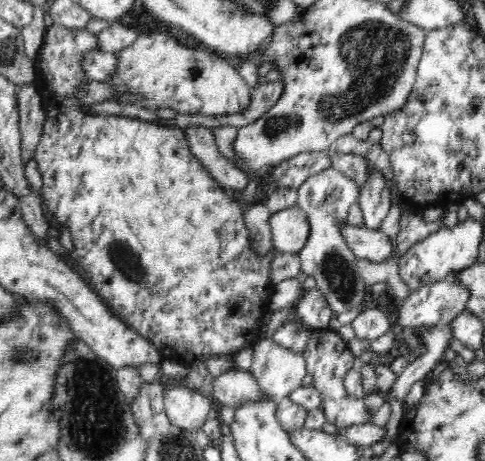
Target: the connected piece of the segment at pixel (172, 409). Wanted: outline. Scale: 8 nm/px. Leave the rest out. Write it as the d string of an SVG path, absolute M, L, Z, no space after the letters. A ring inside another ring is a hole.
M192 385L164 388L163 401L170 423L193 435L202 427L211 406L214 405Z

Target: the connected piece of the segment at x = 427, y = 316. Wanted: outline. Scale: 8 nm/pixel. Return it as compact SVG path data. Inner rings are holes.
M454 280L434 281L419 286L415 291L410 290L402 304L396 302L399 306L398 319L391 328L398 326L400 330L415 330L418 333L422 329L452 324L456 316L460 316L467 309L469 296L466 288Z

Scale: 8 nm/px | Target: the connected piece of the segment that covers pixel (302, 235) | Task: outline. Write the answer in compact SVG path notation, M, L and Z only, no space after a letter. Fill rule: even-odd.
M297 206L280 210L269 221L276 252L299 254L310 234L306 214Z

